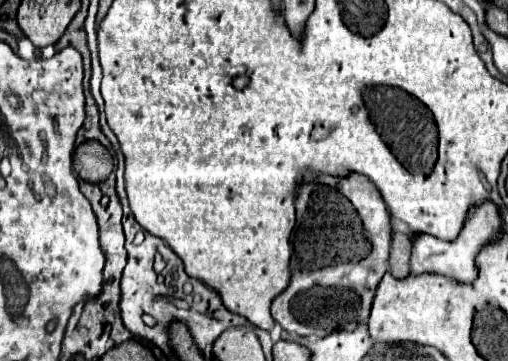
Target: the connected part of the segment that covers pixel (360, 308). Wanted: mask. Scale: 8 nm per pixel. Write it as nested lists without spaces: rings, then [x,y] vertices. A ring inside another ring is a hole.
[[[318,176],[316,182],[302,184],[296,198],[296,228],[292,232],[292,280],[286,292],[274,298],[272,318],[278,320],[278,324],[286,332],[294,332],[298,336],[314,334],[318,338],[324,338],[336,330],[354,330],[370,314],[376,286],[388,270],[390,242],[390,212],[386,210],[380,192],[366,176]]]

